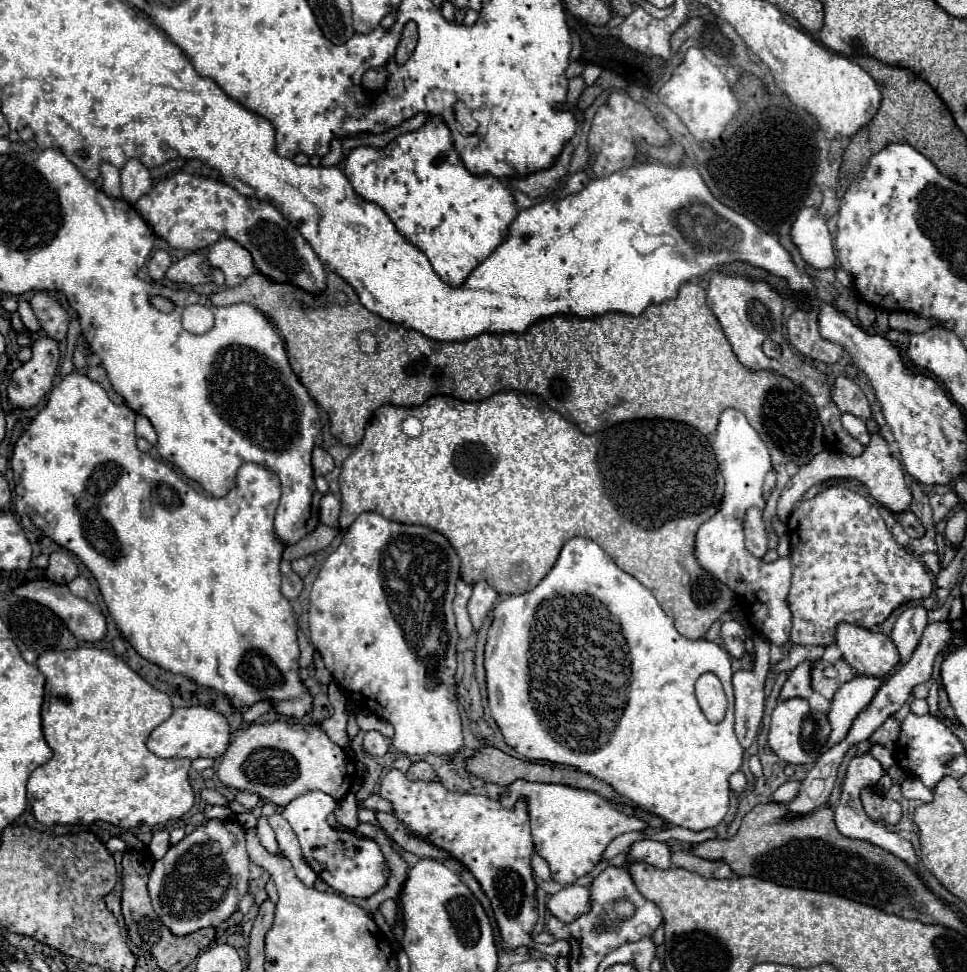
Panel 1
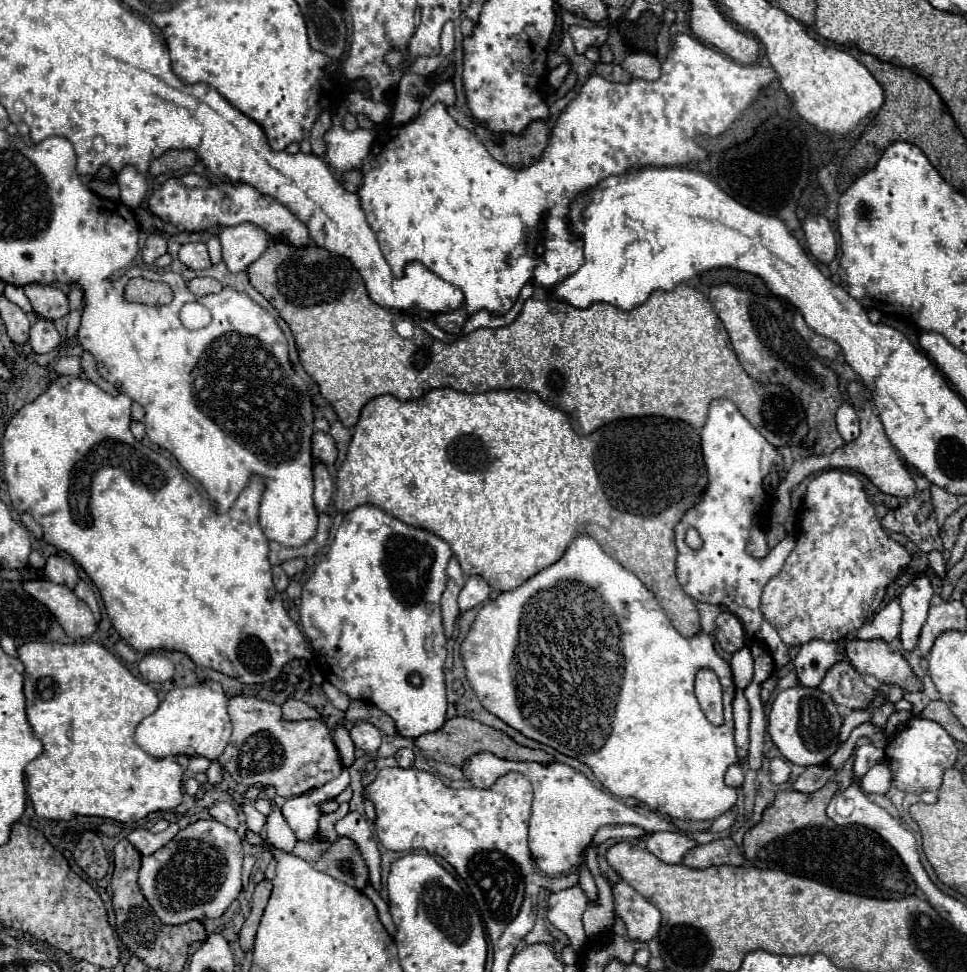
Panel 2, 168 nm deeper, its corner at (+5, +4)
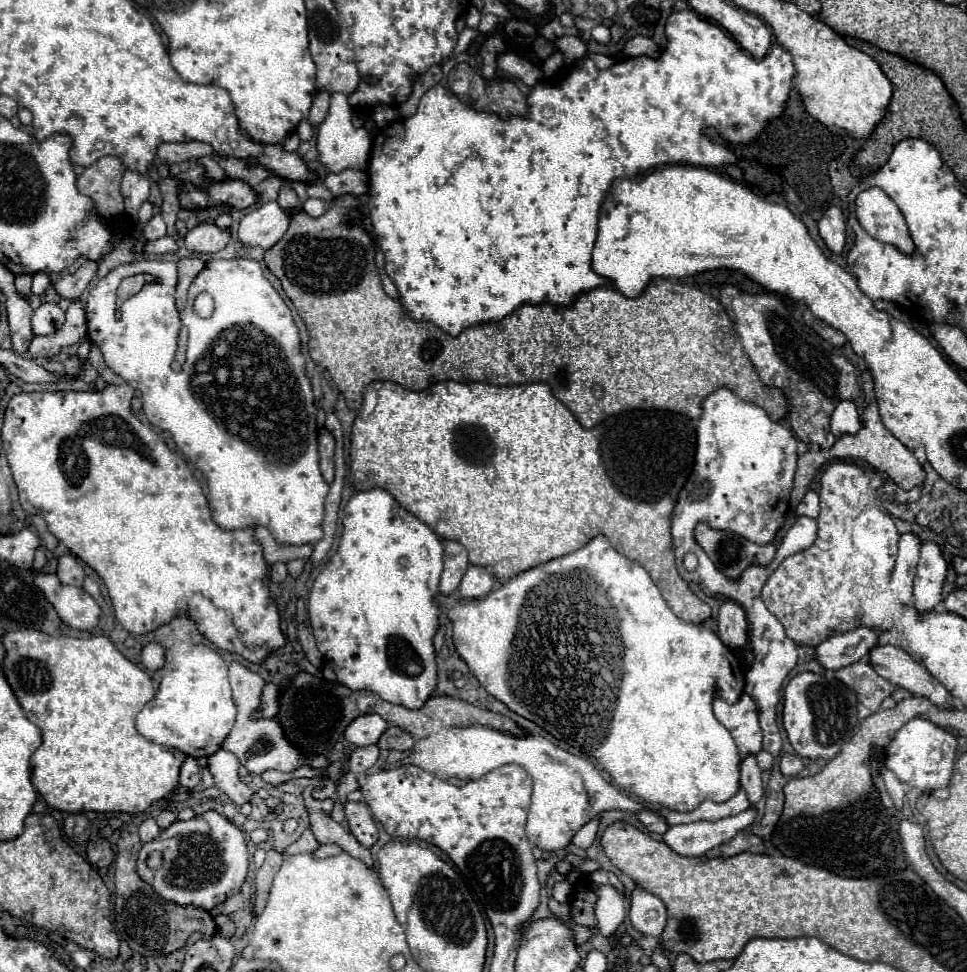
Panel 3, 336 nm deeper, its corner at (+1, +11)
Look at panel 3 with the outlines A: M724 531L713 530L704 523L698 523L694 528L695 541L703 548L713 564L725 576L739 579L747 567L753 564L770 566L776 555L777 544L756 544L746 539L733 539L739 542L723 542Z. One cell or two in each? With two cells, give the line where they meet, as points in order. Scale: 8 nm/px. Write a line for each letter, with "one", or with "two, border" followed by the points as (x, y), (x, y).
A: one

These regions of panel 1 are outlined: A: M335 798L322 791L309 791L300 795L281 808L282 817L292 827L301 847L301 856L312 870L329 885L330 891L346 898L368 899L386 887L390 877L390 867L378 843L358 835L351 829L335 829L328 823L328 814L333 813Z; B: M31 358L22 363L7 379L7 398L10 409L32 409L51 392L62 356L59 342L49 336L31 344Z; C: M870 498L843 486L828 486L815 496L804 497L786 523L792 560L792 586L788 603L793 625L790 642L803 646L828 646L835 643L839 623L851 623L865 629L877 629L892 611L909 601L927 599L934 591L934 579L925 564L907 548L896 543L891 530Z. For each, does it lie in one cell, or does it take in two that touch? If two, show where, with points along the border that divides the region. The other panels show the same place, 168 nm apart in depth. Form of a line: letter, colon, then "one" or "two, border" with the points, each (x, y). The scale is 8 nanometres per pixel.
A: one
B: one
C: one

